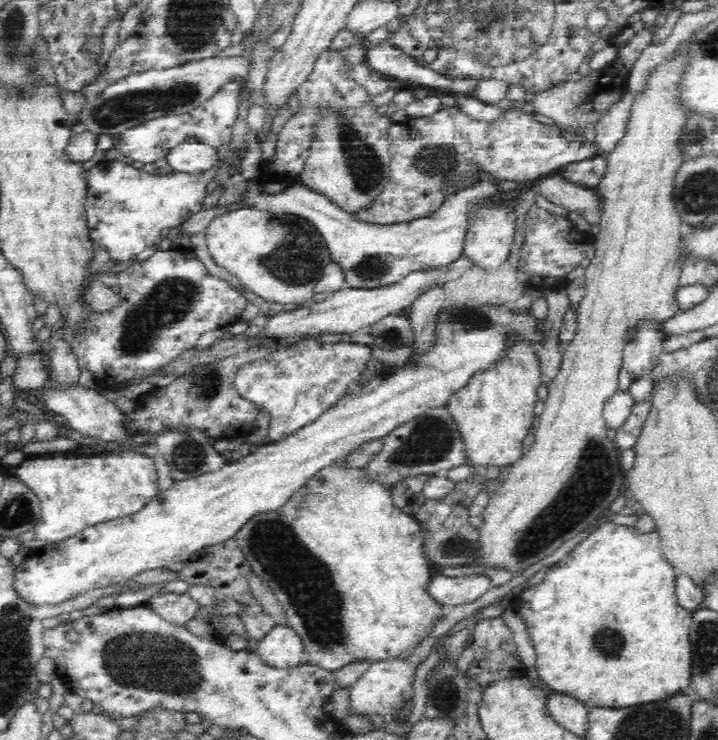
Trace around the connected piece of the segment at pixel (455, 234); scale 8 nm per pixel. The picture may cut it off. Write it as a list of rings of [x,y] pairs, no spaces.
[[[249,180],[248,185],[250,198],[246,200],[247,204],[255,204],[255,208],[276,214],[297,216],[311,224],[326,243],[332,259],[342,264],[346,284],[358,288],[390,284],[410,271],[434,264],[448,264],[450,260],[454,260],[462,254],[465,202],[472,197],[496,194],[496,190],[500,189],[490,182],[479,183],[444,199],[437,210],[428,216],[410,222],[379,226],[362,221],[355,215],[347,215],[305,184],[296,186],[293,181],[288,182],[288,187],[282,193],[268,195],[263,194],[260,185],[253,180]]]

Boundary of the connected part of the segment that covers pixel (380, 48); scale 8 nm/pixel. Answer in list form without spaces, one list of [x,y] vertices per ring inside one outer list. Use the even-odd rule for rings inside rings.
[[[386,42],[367,50],[366,63],[375,71],[382,73],[387,78],[426,86],[426,88],[430,88],[430,92],[462,94],[462,96],[472,97],[479,85],[477,78],[454,78],[454,80],[446,78],[431,68],[418,64],[418,61],[412,56],[398,51],[398,48],[391,48],[386,45]]]

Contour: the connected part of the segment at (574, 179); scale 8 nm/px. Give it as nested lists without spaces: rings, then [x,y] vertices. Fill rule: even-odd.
[[[604,155],[579,161],[572,161],[554,168],[554,171],[568,182],[594,187],[606,172]]]

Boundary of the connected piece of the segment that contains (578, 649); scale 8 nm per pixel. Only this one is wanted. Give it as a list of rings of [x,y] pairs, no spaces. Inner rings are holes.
[[[610,520],[600,522],[590,534],[586,534],[578,544],[574,544],[558,562],[548,567],[546,574],[543,575],[544,579],[537,587],[523,594],[520,614],[526,623],[526,632],[534,651],[532,674],[546,682],[557,693],[578,699],[589,707],[624,707],[627,704],[657,700],[674,689],[687,689],[691,659],[689,622],[692,613],[678,605],[675,569],[676,567],[664,556],[662,539],[656,530],[641,532],[635,524],[614,524]]]

